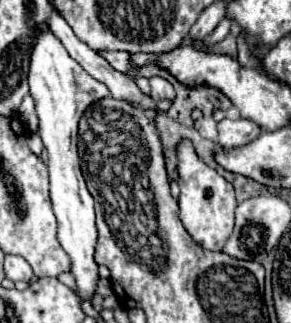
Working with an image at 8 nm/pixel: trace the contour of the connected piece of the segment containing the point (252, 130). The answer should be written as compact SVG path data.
M222 119L218 123L216 143L224 149L242 147L246 143L252 143L260 133L262 133L262 129L256 123L248 121L248 119L236 119L236 121Z

